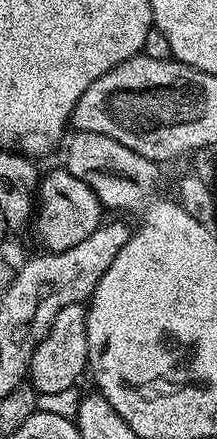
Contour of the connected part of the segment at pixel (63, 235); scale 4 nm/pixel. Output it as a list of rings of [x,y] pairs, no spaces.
[[[58,166],[55,172],[41,177],[36,193],[36,224],[38,220],[38,240],[47,253],[63,252],[80,239],[81,230],[93,230],[103,223],[103,201],[80,178],[76,178],[65,167]]]

